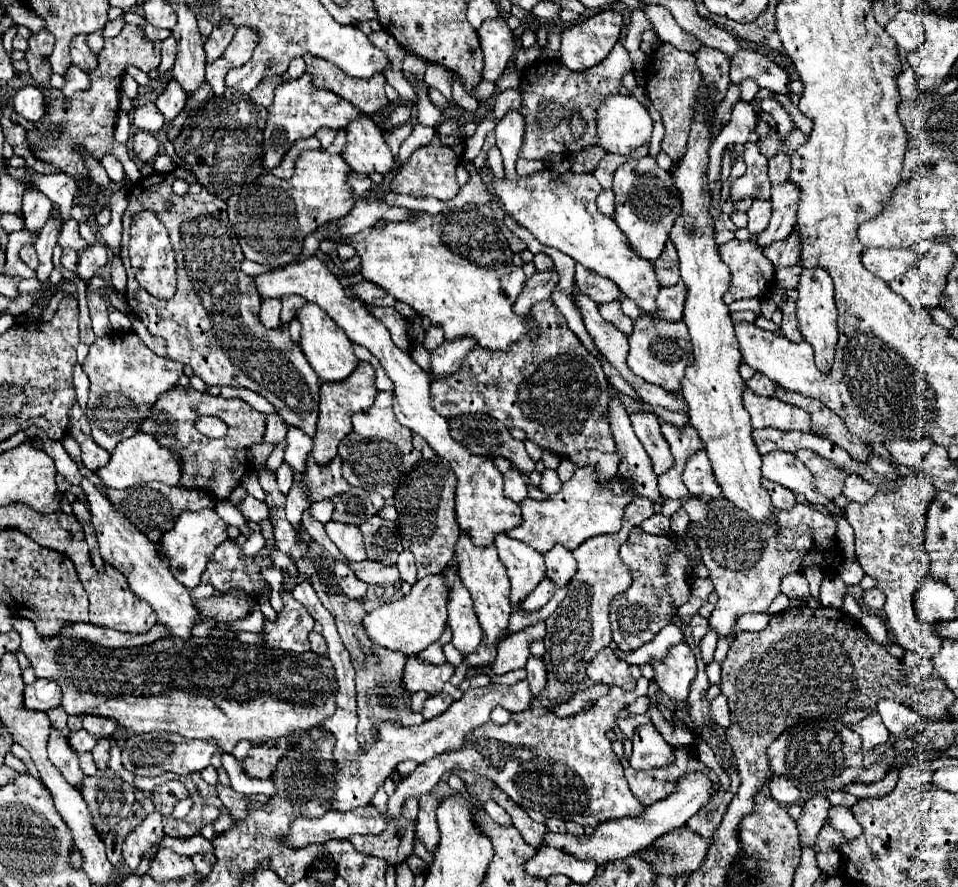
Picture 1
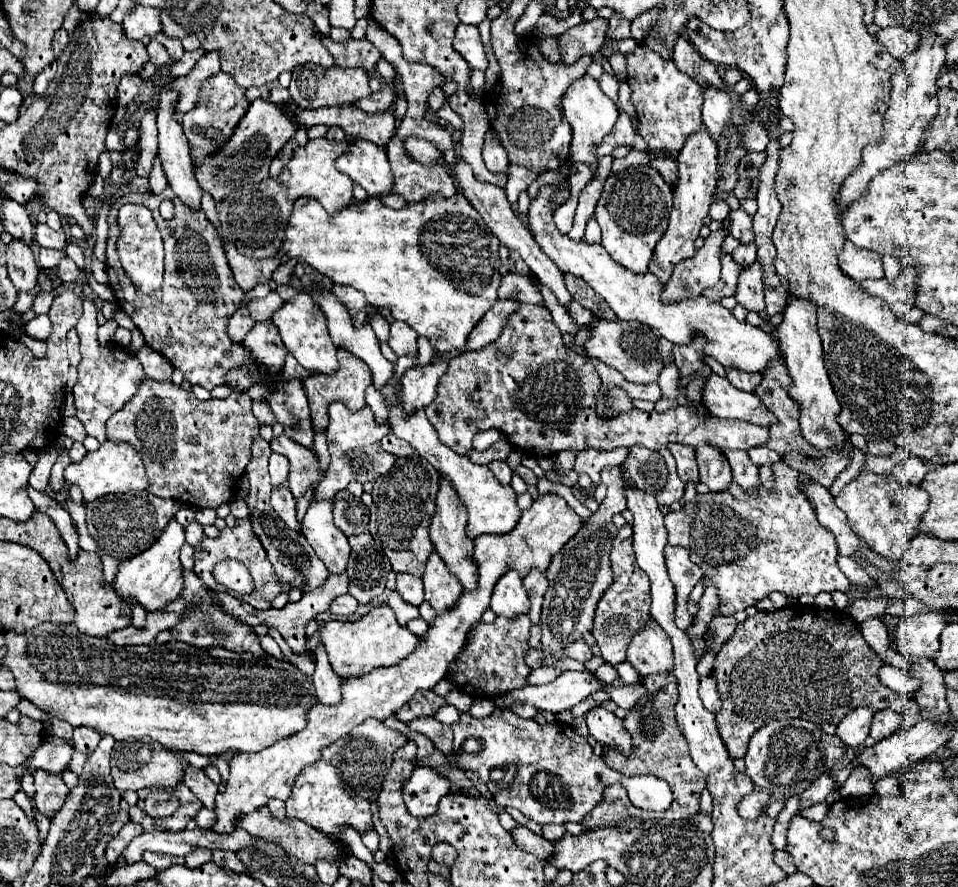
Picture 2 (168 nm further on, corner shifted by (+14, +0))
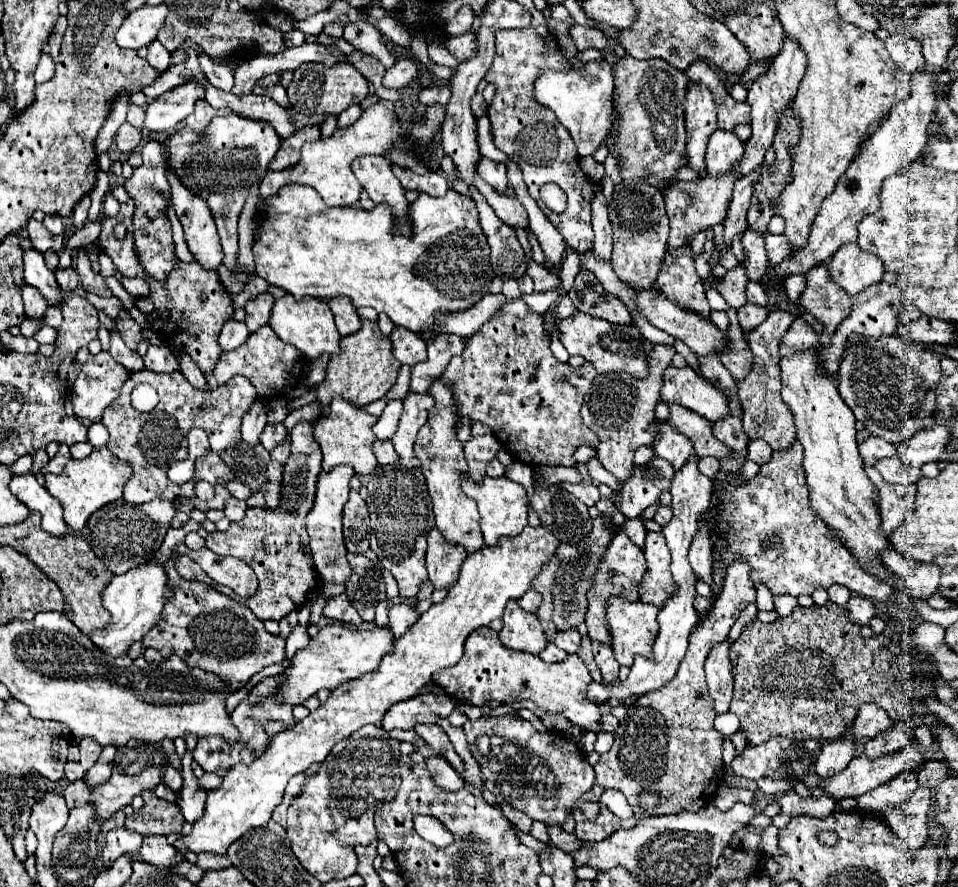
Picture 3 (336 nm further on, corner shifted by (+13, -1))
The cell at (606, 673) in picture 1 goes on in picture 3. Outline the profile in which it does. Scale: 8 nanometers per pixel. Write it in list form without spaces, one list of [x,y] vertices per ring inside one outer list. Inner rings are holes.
[[[578,630],[558,632],[554,638],[554,644],[558,644],[558,648],[562,648],[568,654],[576,654],[580,650],[580,642],[582,642],[582,636],[578,634]]]

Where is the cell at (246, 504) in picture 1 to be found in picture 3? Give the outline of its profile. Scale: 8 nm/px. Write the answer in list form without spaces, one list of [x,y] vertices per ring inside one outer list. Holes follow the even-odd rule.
[[[230,498],[230,500],[226,502],[226,508],[224,508],[228,520],[244,520],[246,510],[248,510],[246,502],[242,502],[242,500],[238,500],[238,498]]]

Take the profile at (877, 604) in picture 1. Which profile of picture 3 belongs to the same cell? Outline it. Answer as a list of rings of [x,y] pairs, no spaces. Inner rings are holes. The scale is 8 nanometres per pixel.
[[[852,596],[848,600],[848,614],[850,614],[852,622],[858,622],[860,626],[864,626],[864,624],[870,624],[872,616],[876,614],[876,608],[874,608],[874,602],[870,598]]]

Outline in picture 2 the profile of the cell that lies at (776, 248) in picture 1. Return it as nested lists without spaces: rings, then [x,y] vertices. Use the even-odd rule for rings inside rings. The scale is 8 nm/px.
[[[753,263],[749,269],[743,269],[739,275],[735,299],[741,303],[747,311],[761,313],[765,309],[765,299],[763,299],[763,281],[761,281],[761,265]]]

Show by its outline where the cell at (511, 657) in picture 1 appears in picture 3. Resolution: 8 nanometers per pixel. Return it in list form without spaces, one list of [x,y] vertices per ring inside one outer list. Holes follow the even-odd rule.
[[[530,590],[530,592],[526,592],[526,594],[518,600],[518,604],[520,604],[526,612],[536,612],[538,606],[542,604],[542,594],[536,592],[536,590]]]

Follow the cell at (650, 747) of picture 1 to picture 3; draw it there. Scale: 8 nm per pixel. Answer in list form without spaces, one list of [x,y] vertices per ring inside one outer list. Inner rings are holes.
[[[490,626],[478,628],[466,640],[466,650],[456,666],[440,670],[434,674],[434,684],[442,686],[448,696],[484,706],[490,700],[502,704],[514,704],[516,700],[534,700],[540,710],[558,712],[570,722],[582,726],[584,730],[602,732],[598,704],[586,700],[586,686],[590,682],[590,672],[578,654],[570,654],[564,662],[546,664],[538,656],[522,650],[512,650],[498,640],[498,632]]]

